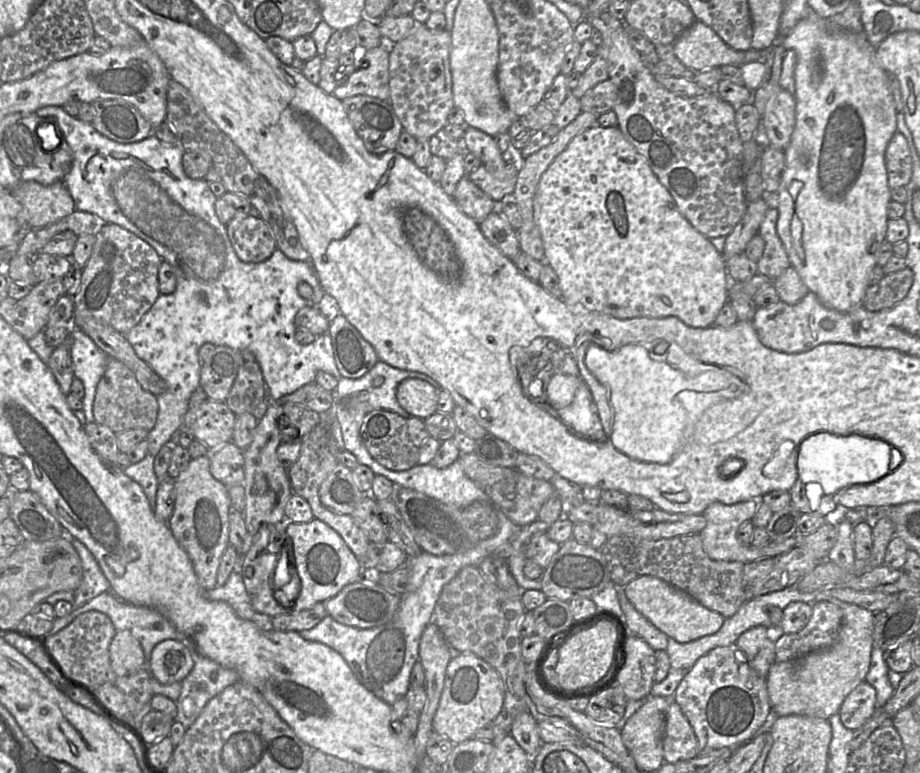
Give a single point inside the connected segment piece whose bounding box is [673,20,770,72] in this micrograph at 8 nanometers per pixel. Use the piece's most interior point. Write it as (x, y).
(699, 47)

